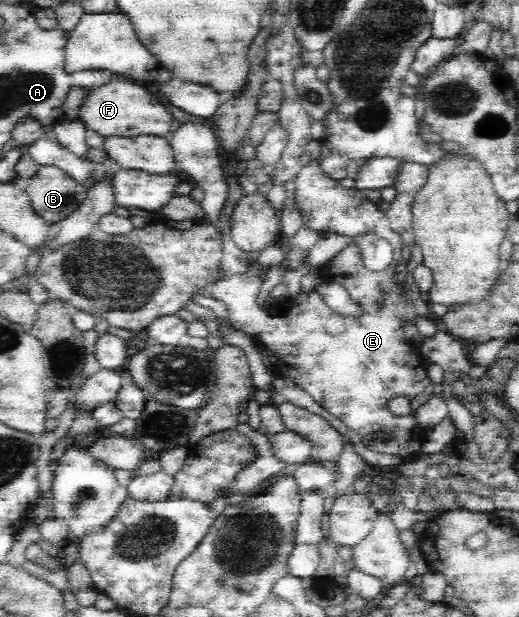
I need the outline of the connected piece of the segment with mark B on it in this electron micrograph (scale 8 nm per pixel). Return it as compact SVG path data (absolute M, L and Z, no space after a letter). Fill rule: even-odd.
M40 167L22 185L32 211L49 227L73 214L87 197L81 184L55 167Z

